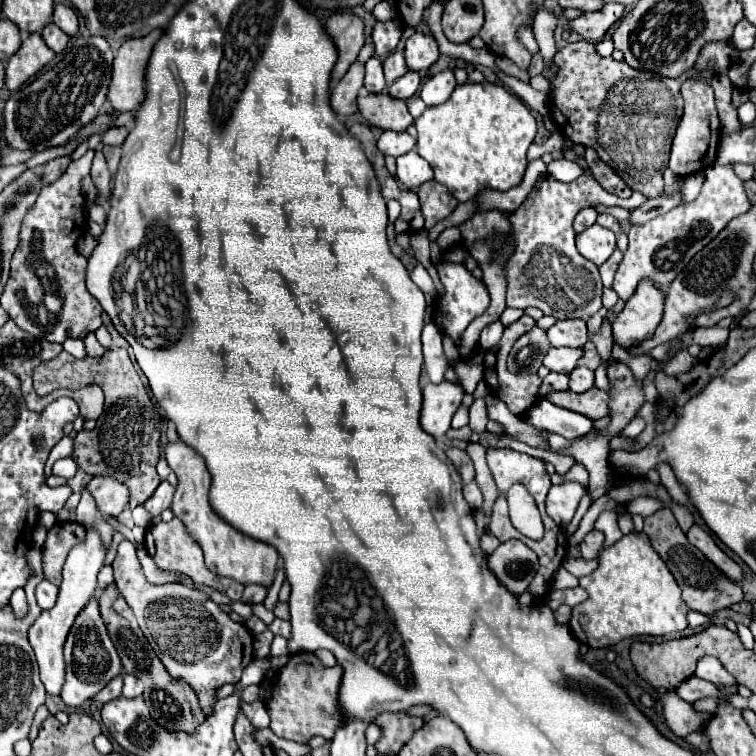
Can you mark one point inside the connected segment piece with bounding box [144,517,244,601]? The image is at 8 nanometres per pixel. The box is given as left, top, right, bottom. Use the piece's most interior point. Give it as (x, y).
(171, 546)

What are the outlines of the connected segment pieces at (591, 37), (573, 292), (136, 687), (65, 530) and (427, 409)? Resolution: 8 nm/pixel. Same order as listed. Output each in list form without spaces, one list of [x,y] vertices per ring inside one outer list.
[[[604,3],[604,7],[600,11],[594,13],[584,13],[582,17],[570,21],[572,31],[580,33],[586,41],[602,41],[602,37],[606,35],[606,31],[622,17],[624,13],[624,5],[620,3]]]
[[[588,173],[572,183],[560,183],[552,175],[540,177],[528,199],[510,215],[516,251],[506,265],[508,307],[538,307],[544,315],[552,315],[556,319],[580,319],[582,315],[594,315],[602,307],[599,269],[576,251],[576,233],[572,229],[576,213],[596,203],[618,205],[632,211],[642,205],[642,193],[634,191],[628,199],[616,197],[606,193]]]
[[[124,675],[124,689],[122,689],[122,695],[124,697],[138,697],[138,695],[142,695],[142,685],[140,685],[140,681],[134,677],[134,675]]]
[[[56,522],[56,525],[48,531],[48,539],[42,547],[42,553],[44,553],[44,575],[50,583],[54,585],[62,583],[62,565],[68,557],[68,551],[72,549],[74,543],[78,543],[78,539],[84,540],[85,535],[85,527],[76,522]]]
[[[444,381],[442,385],[426,383],[422,389],[422,397],[420,425],[434,439],[442,439],[450,429],[452,413],[462,403],[464,389],[462,385],[454,385],[450,381]]]

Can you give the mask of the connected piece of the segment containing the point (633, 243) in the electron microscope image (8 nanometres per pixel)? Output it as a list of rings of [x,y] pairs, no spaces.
[[[714,163],[710,165],[710,169],[704,169],[704,173],[706,173],[704,187],[692,203],[674,207],[668,213],[654,217],[644,225],[630,227],[628,249],[614,275],[614,285],[612,285],[612,289],[618,293],[622,301],[628,301],[632,297],[636,285],[642,279],[650,279],[660,291],[666,291],[668,285],[676,279],[676,275],[704,245],[708,245],[734,217],[750,211],[752,205],[744,193],[744,185],[734,175],[730,165]]]

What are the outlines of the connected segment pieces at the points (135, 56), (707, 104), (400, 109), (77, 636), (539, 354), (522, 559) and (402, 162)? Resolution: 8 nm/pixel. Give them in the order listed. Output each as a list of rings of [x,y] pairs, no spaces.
[[[160,29],[140,39],[122,43],[112,63],[112,79],[108,87],[108,101],[114,113],[136,111],[144,99],[144,71],[152,47],[160,37]]]
[[[688,79],[682,85],[682,97],[684,97],[684,115],[678,123],[674,141],[672,141],[672,151],[670,151],[670,169],[678,175],[678,177],[686,177],[686,175],[694,175],[698,171],[704,169],[702,159],[706,157],[706,153],[712,147],[712,163],[714,163],[714,153],[718,149],[718,141],[720,141],[720,121],[718,121],[718,111],[716,111],[716,103],[714,103],[714,91],[706,81],[692,81]]]
[[[388,93],[380,95],[360,95],[358,107],[362,117],[378,129],[392,129],[392,131],[406,131],[412,125],[412,115],[406,109],[406,101],[394,99]]]
[[[102,589],[96,591],[96,597],[86,605],[86,609],[78,615],[74,621],[74,627],[66,639],[64,645],[64,657],[66,657],[66,683],[62,689],[62,701],[70,707],[78,707],[84,701],[92,699],[100,689],[104,689],[114,677],[122,673],[120,657],[106,633],[106,627],[102,625],[102,617],[98,613],[98,597]]]
[[[534,325],[528,333],[524,333],[512,347],[508,355],[508,369],[510,373],[536,373],[538,367],[542,365],[544,355],[550,349],[550,341],[546,335],[546,329],[540,329]]]
[[[510,539],[488,557],[488,567],[510,593],[524,593],[538,571],[538,557],[522,541]]]
[[[416,151],[398,157],[396,163],[398,163],[398,173],[396,173],[398,181],[412,191],[416,191],[422,183],[432,179],[432,167]]]

